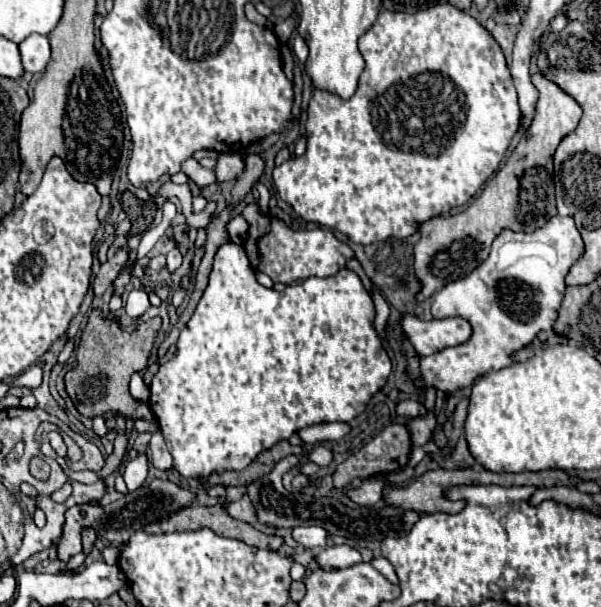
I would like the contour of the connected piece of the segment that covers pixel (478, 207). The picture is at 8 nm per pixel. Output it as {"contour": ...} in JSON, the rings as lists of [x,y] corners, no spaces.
{"contour":[[[540,73],[532,75],[532,83],[540,91],[536,119],[520,139],[506,165],[492,179],[492,207],[488,183],[466,211],[450,217],[432,217],[420,225],[420,241],[414,247],[416,277],[422,281],[418,301],[424,301],[446,283],[462,279],[468,271],[474,271],[488,257],[494,237],[504,227],[512,231],[534,231],[556,215],[552,155],[558,143],[576,129],[582,117],[582,107],[566,91]]]}

